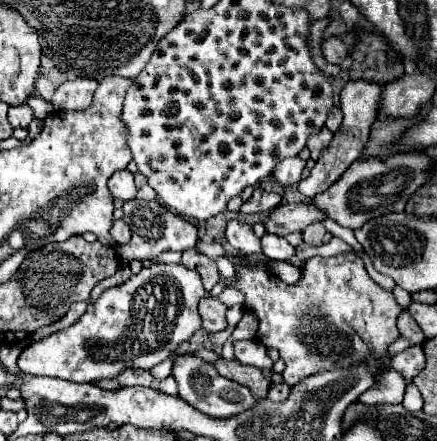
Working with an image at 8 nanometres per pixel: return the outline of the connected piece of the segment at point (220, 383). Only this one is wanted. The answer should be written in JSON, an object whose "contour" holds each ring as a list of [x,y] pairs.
{"contour":[[[181,355],[175,357],[173,363],[173,377],[177,379],[179,385],[179,397],[185,399],[189,405],[193,405],[195,409],[199,409],[201,413],[213,417],[213,419],[225,419],[225,417],[237,417],[247,409],[253,409],[259,399],[253,395],[253,391],[237,381],[229,381],[225,377],[221,377],[211,363],[205,363],[197,357],[189,357],[189,355]]]}

